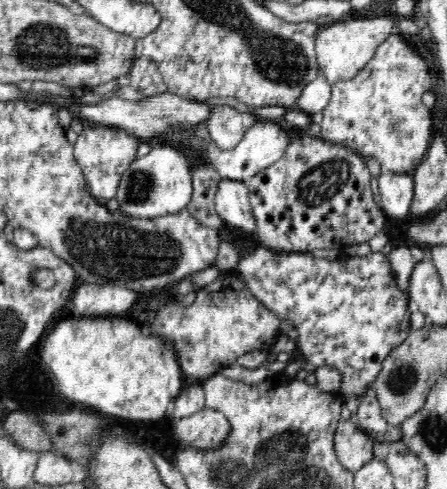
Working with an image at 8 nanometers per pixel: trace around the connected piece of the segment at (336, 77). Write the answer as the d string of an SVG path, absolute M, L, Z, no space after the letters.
M387 16L375 19L350 19L322 26L316 35L316 60L318 69L331 85L337 81L351 80L374 56L379 47L391 33L398 32L395 21Z

